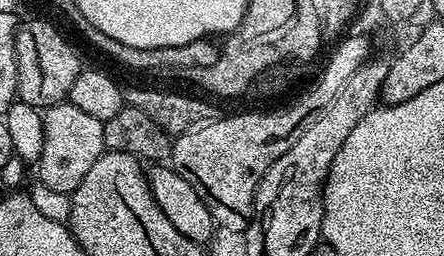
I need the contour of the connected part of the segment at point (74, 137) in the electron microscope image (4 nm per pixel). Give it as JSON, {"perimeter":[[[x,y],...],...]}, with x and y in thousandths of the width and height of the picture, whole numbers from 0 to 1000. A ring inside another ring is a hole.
{"perimeter":[[[126,402],[97,438],[99,457],[99,563],[95,598],[86,613],[90,637],[88,711],[99,715],[113,738],[131,738],[131,754],[162,750],[185,723],[185,691],[203,676],[212,629],[232,605],[234,484],[221,473],[221,457],[203,457],[203,441],[176,426],[176,410],[155,402]]]}

